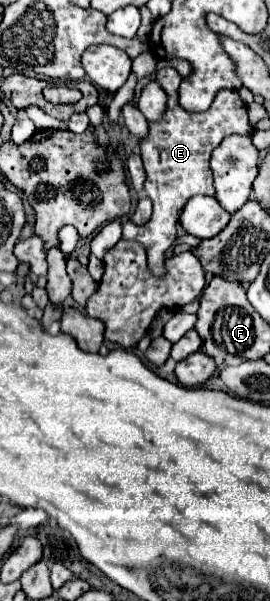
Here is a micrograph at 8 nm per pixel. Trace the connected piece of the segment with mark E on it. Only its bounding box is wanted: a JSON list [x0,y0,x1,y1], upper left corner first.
[122,67,252,275]

